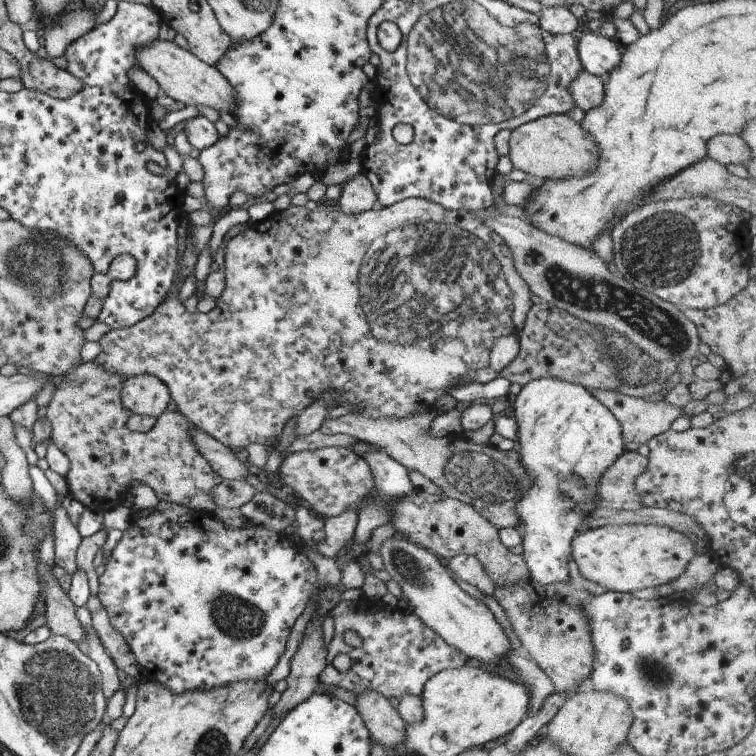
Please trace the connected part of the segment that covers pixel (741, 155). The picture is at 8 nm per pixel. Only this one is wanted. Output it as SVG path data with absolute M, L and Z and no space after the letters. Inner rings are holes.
M718 135L708 140L707 156L722 166L746 164L752 152L740 135Z

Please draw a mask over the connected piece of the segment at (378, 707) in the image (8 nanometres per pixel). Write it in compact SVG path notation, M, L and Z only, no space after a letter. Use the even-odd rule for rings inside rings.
M372 690L362 692L354 706L376 744L394 748L406 740L405 722L384 694Z

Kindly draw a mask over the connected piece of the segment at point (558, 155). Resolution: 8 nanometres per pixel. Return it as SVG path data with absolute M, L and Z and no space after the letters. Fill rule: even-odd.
M553 114L521 124L511 130L508 157L513 168L544 180L562 180L570 176L584 176L596 168L598 148L596 142L580 128L580 122L568 115Z

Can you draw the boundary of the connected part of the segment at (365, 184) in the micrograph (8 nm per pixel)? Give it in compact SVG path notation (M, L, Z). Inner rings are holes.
M363 173L342 184L339 206L345 214L359 214L378 207L378 198L370 180Z

